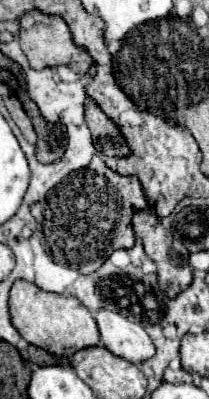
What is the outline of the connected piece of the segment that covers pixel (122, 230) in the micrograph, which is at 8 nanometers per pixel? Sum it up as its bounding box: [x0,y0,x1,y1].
[46,157,148,273]

